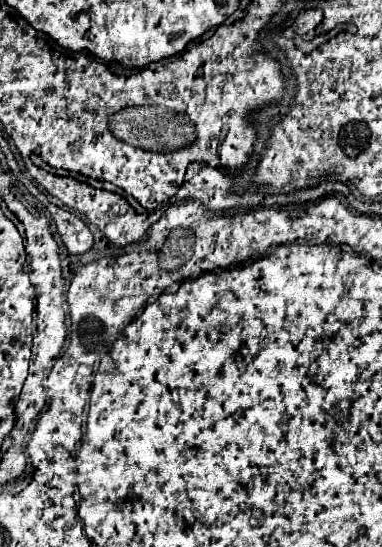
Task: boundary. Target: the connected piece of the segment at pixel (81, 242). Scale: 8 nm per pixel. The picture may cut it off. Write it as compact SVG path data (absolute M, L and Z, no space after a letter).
M30 184L28 190L51 214L53 221L55 221L55 227L57 227L57 233L61 235L61 241L65 243L69 253L79 255L79 253L85 253L91 249L93 235L91 235L89 227L75 213L49 202L46 195L41 193L34 184Z

